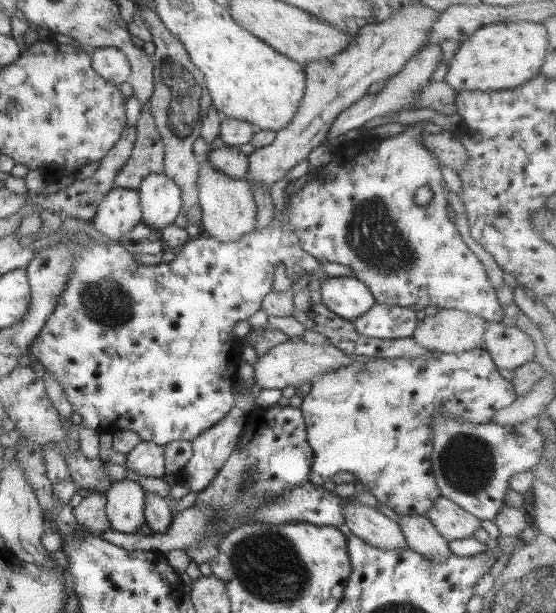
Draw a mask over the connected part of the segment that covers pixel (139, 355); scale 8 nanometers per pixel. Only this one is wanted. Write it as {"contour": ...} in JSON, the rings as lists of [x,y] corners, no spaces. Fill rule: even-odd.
{"contour":[[[284,207],[282,212],[274,209],[270,225],[264,229],[252,230],[244,236],[230,242],[218,241],[214,237],[192,237],[183,246],[176,250],[176,258],[170,263],[160,263],[158,265],[140,265],[136,263],[135,254],[129,253],[118,240],[110,243],[99,243],[90,239],[87,245],[80,241],[71,239],[60,241],[73,252],[73,272],[69,276],[69,281],[64,292],[59,296],[58,304],[54,307],[54,312],[50,315],[44,328],[40,331],[37,339],[29,346],[28,355],[33,361],[41,363],[48,369],[57,383],[62,387],[68,402],[76,413],[82,416],[81,427],[92,429],[96,433],[111,433],[118,430],[133,431],[142,440],[165,446],[171,441],[192,441],[206,429],[214,427],[222,417],[234,408],[235,386],[239,381],[237,376],[238,366],[242,359],[241,353],[245,344],[234,334],[235,325],[239,321],[250,320],[259,309],[261,309],[264,297],[273,291],[272,283],[275,270],[278,264],[284,264],[291,269],[298,268],[306,272],[322,271],[324,263],[316,260],[313,255],[308,254],[300,248],[300,239],[294,227],[288,221],[288,207]]]}

